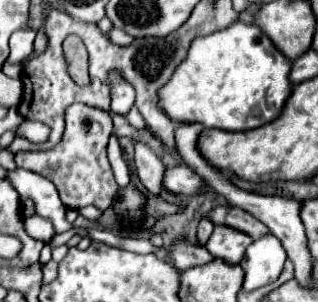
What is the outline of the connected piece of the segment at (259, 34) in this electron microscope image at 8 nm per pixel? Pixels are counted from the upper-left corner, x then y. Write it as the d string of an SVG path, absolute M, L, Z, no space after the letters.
M241 21L225 31L195 39L185 61L159 91L161 109L177 123L203 123L225 131L247 131L271 123L281 115L293 83L289 79L291 59L257 27Z

